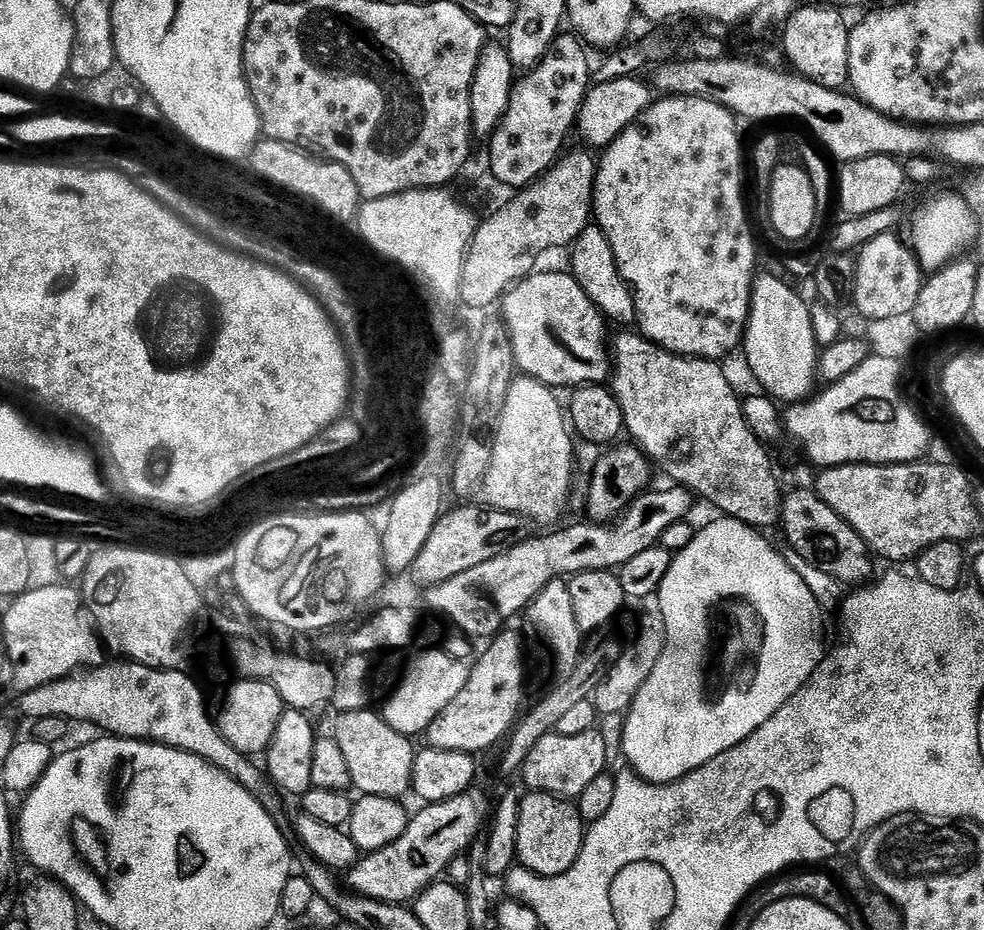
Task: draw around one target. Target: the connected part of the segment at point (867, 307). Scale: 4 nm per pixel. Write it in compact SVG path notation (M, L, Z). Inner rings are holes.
M895 231L878 234L874 242L866 242L858 250L856 262L855 311L861 312L870 321L912 314L919 292L926 281L925 273L916 261L916 254L907 243L896 237Z

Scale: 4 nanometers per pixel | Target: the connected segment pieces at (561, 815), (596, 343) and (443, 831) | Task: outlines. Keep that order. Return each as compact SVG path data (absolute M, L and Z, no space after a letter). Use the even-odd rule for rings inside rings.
M529 791L520 797L516 859L523 867L529 868L531 872L539 876L566 874L566 870L570 870L570 866L574 866L574 862L582 850L585 831L586 821L580 817L579 807L575 803L559 796L551 796L545 792Z
M537 270L524 277L503 297L506 328L511 335L516 368L533 380L541 380L553 390L571 389L586 384L603 385L614 371L614 356L610 351L610 336L606 317L596 303L582 290L582 286L567 271L543 272Z
M472 794L455 796L446 802L437 804L424 804L421 809L417 816L415 813L409 819L406 834L402 834L402 838L398 838L398 842L377 852L367 853L363 858L357 860L352 868L347 869L346 884L349 889L361 896L386 901L388 904L406 904L418 898L420 893L431 884L439 881L447 873L450 862L456 856L465 855L469 851L480 826L480 804L472 797Z

